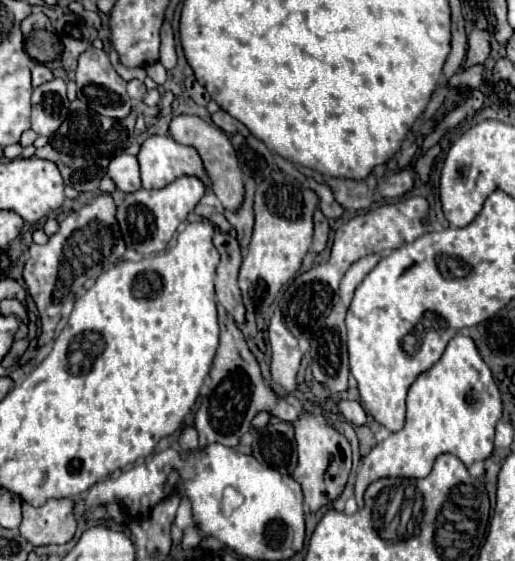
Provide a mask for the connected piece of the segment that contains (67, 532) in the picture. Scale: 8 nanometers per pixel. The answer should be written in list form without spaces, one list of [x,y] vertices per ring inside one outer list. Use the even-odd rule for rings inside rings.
[[[54,499],[42,507],[22,505],[20,533],[34,545],[66,543],[76,531],[78,517],[72,499]]]

